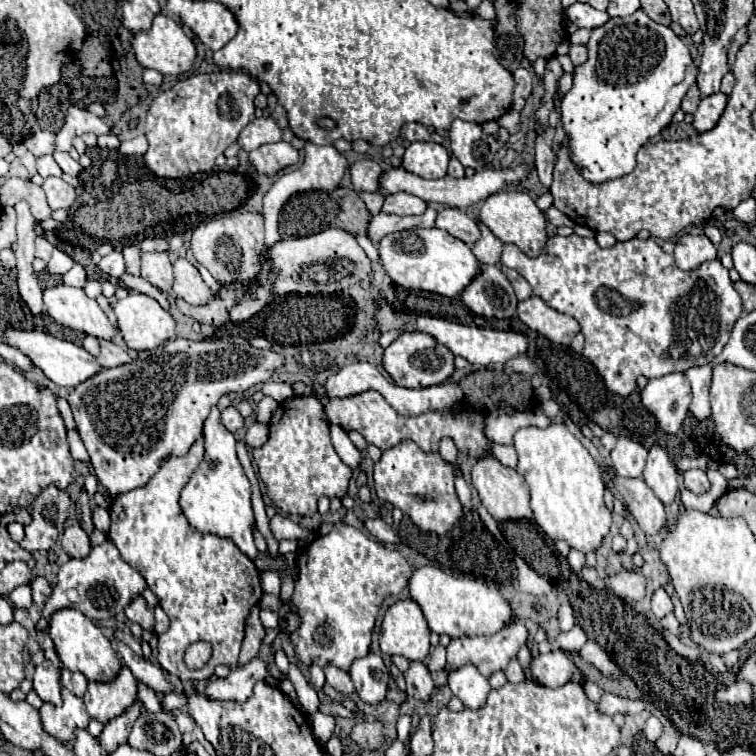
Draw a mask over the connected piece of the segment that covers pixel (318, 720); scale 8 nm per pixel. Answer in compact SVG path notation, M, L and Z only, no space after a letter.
M317 712L317 714L313 714L313 716L309 718L309 724L311 724L311 732L313 732L315 740L317 740L321 746L325 746L325 744L327 744L327 740L333 736L335 718L333 718L333 716L327 716L327 714Z

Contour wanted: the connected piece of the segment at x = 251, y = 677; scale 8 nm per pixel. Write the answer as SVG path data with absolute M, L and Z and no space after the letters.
M253 658L249 664L241 668L231 668L227 678L209 678L203 696L209 700L235 700L245 702L253 686L269 674L267 664L259 658Z

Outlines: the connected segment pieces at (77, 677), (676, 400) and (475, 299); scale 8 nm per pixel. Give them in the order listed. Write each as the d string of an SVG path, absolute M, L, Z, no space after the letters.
M63 668L63 670L61 670L61 684L63 684L69 692L73 692L75 696L83 696L85 690L87 690L89 680L87 680L81 672L71 672L71 670Z
M681 372L649 380L649 384L641 390L643 406L655 416L662 431L673 435L682 429L691 398L689 380Z
M483 266L483 272L461 294L461 302L485 318L511 318L517 310L513 286L499 266Z

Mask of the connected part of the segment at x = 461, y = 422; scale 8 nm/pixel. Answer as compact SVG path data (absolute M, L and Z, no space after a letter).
M293 382L291 388L293 388L295 396L313 396L313 398L317 398L321 402L323 412L325 412L325 416L327 416L327 420L331 424L339 424L345 430L361 432L363 438L369 444L375 444L381 450L387 450L389 446L395 446L397 442L401 442L401 438L409 438L409 440L417 442L417 446L421 446L421 450L437 450L439 448L439 440L449 436L449 438L453 438L457 448L469 452L471 458L481 458L487 450L491 450L491 454L503 466L509 466L509 468L517 466L517 452L515 452L515 448L513 446L499 446L499 444L489 442L485 438L483 426L481 426L481 420L483 420L485 412L477 412L473 408L467 408L467 404L461 404L461 408L457 408L457 410L425 412L425 414L419 414L419 416L411 418L411 416L397 414L385 402L385 398L379 392L375 392L375 390L367 390L367 392L355 394L355 396L347 396L347 398L331 398L331 396L317 396L313 392L313 388L307 386L305 382Z

